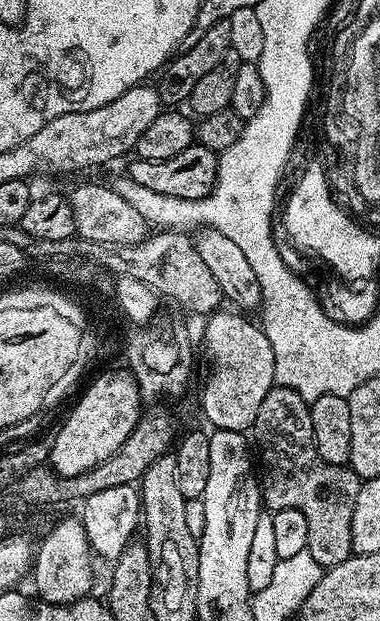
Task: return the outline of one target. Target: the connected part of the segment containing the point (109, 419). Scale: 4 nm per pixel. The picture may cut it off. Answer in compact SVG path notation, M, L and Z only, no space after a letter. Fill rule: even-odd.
M130 371L103 372L83 392L83 397L75 404L75 409L63 420L63 425L55 432L56 444L49 459L50 467L59 476L76 476L85 470L93 470L97 462L105 462L109 454L133 434L141 415L139 387Z

